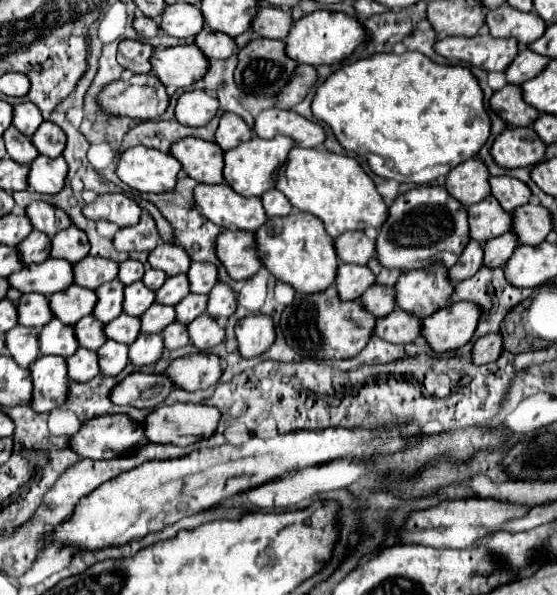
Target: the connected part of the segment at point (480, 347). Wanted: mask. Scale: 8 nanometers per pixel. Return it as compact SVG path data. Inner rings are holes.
M487 334L479 338L473 346L473 362L475 364L489 364L499 358L499 352L503 352L503 336L497 334Z

